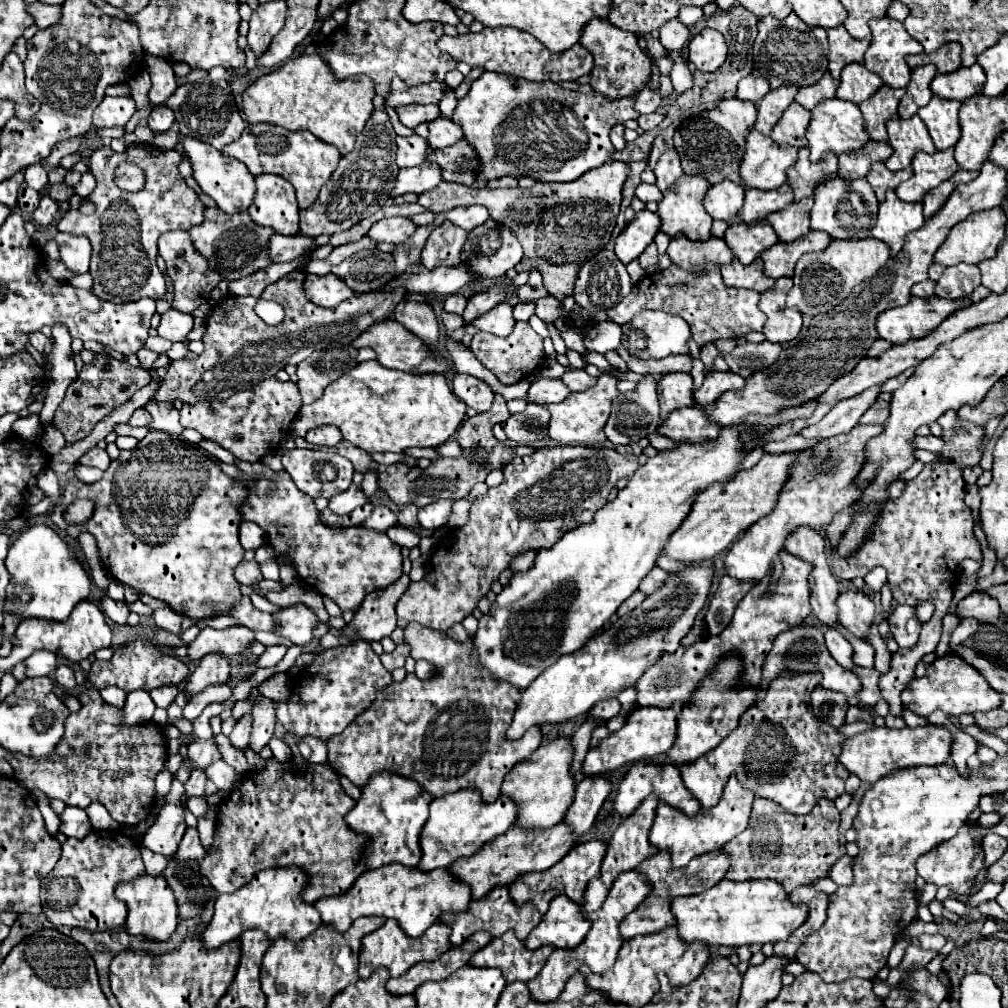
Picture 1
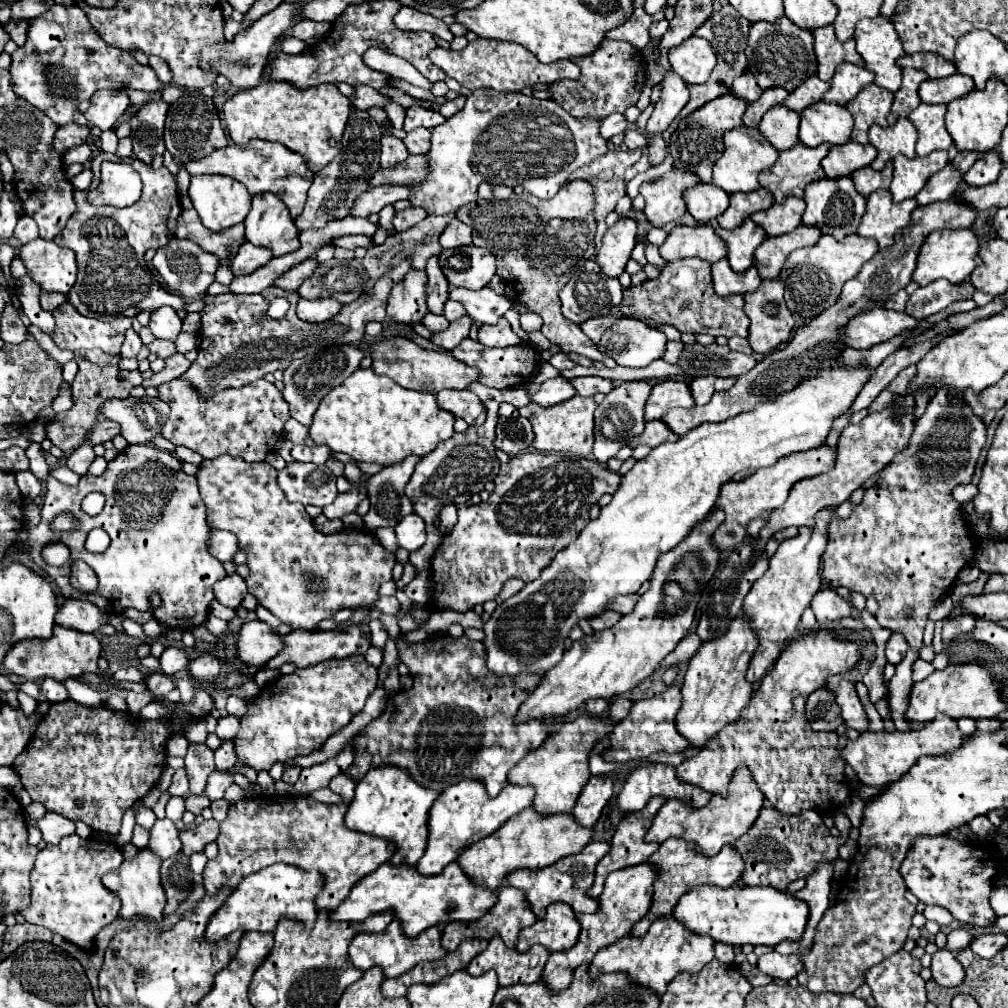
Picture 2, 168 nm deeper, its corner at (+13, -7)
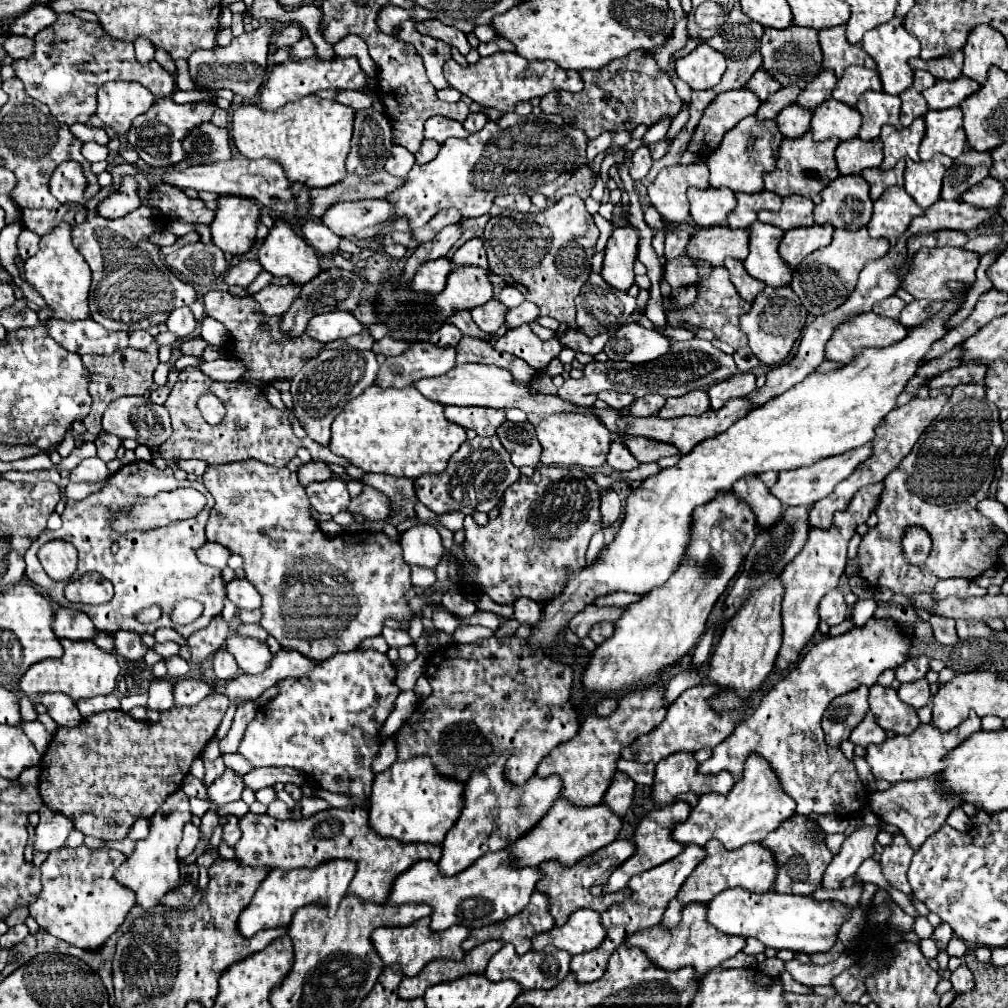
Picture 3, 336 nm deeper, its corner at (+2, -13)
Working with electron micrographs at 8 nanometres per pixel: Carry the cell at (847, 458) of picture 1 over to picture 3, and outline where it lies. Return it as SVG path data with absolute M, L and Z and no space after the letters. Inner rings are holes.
M943 393L937 395L935 399L933 399L933 397L927 397L927 399L915 397L911 403L893 409L893 411L885 417L885 423L875 429L873 455L871 455L863 465L859 465L845 481L841 481L841 483L833 489L831 495L823 497L821 501L817 501L817 503L813 505L813 509L811 509L811 513L809 513L809 523L811 523L811 527L827 529L827 527L831 525L831 521L833 521L833 513L847 509L847 505L851 503L851 497L853 497L861 487L871 485L871 483L879 483L879 481L883 481L893 469L897 469L899 463L901 463L901 459L903 459L905 455L909 455L911 447L913 447L915 441L921 437L921 433L927 429L927 425L941 413L945 401L947 401L947 395L943 395Z

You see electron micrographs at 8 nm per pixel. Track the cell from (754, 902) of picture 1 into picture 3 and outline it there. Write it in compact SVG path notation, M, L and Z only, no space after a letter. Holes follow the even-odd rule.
M725 889L707 903L707 919L719 931L739 937L755 937L767 947L791 949L795 953L827 953L835 941L841 925L851 917L851 907L839 901L817 901L805 895L783 895L783 893L751 893L747 889Z

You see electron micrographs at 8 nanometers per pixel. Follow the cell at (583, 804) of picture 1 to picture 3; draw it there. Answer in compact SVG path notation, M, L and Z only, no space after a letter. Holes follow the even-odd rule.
M617 771L611 787L605 793L603 803L607 803L613 813L625 815L633 803L633 795L635 795L635 781L627 773Z

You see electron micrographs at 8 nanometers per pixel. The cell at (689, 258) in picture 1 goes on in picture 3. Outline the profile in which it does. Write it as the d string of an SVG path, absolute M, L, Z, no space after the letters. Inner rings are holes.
M725 225L701 227L687 245L687 255L693 259L709 261L711 265L723 265L725 257L745 259L749 253L747 229L729 229Z

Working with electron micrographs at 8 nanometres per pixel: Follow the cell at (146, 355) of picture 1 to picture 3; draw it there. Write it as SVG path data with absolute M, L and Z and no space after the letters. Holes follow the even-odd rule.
M133 331L129 335L129 345L135 349L145 349L151 341L153 341L153 337L149 335L149 331Z

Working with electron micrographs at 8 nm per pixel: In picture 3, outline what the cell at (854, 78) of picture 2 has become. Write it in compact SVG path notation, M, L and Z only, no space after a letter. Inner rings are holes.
M847 67L843 77L837 81L833 89L833 97L841 103L855 105L863 91L881 91L881 79L875 69L867 67Z

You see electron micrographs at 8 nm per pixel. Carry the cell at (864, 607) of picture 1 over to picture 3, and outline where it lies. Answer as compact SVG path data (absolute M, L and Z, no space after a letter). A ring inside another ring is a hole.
M833 589L831 593L823 595L823 601L819 601L819 619L825 621L829 627L839 625L849 615L849 609L845 605L843 593Z

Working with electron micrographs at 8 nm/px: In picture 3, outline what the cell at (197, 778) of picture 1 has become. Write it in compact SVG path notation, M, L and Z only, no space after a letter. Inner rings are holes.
M215 759L215 761L205 761L205 785L211 785L219 775L223 775L225 765L223 759Z

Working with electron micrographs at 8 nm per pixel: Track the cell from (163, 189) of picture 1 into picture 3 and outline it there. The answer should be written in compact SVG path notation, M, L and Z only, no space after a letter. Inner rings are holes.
M125 163L115 167L111 175L113 185L109 189L101 189L97 197L85 201L89 215L85 223L73 227L73 243L93 271L93 283L89 291L91 319L95 319L109 331L131 333L137 329L149 329L151 325L163 323L173 309L191 305L197 299L197 293L193 285L183 283L167 269L167 265L159 257L159 247L149 243L149 235L157 231L153 221L159 219L157 209L141 205L139 209L117 219L105 219L99 215L97 211L99 201L113 193L115 189L119 189L119 181L125 175L131 175L135 177L135 181L139 181L139 195L143 197L143 201L149 201L149 179L137 167Z

